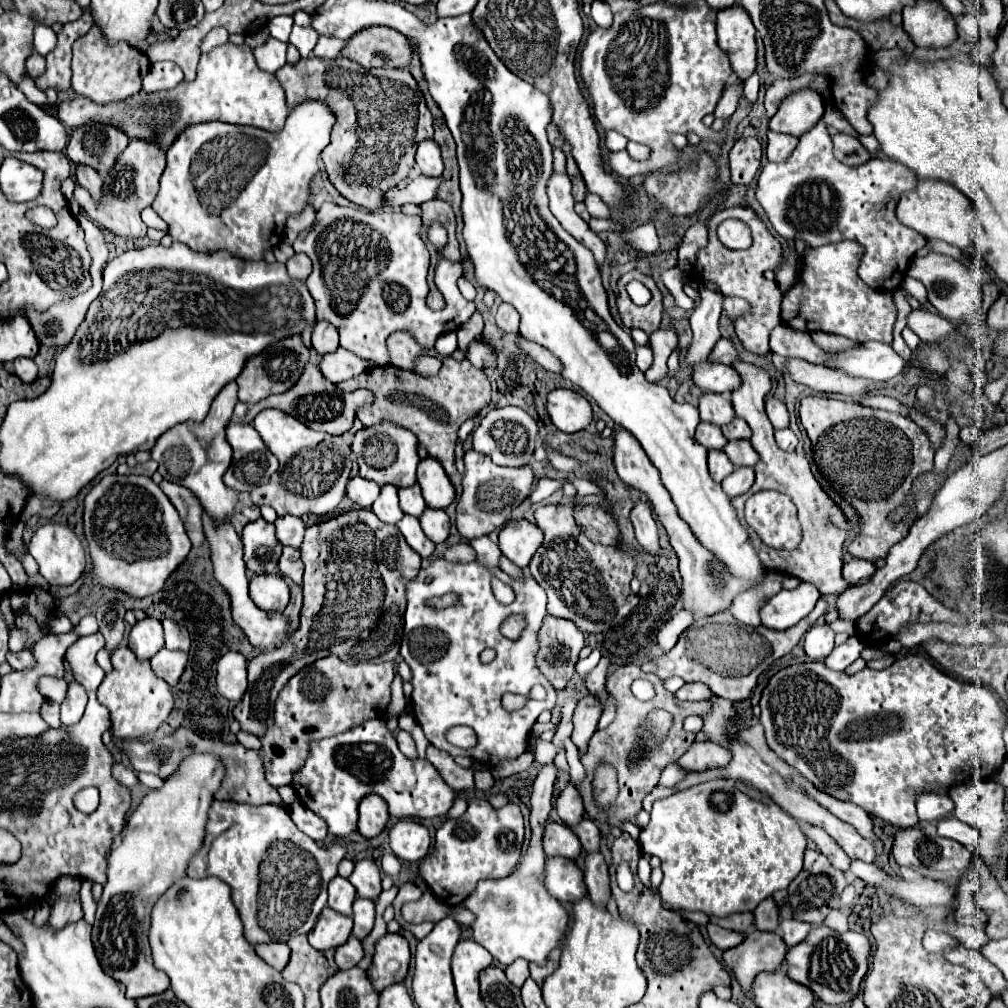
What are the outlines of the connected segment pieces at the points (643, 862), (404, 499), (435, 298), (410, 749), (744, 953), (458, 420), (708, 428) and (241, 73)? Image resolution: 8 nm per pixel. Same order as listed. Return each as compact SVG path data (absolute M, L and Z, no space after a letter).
M640 855L640 859L638 859L638 877L640 877L640 881L648 887L648 877L650 877L650 863L648 863L648 855Z
M418 485L400 489L398 495L400 495L400 507L402 507L404 513L408 513L412 517L420 517L424 513L426 503L422 499L422 493L420 493L420 487Z
M428 277L428 283L430 283L428 307L432 307L432 309L440 309L440 307L444 307L444 297L440 295L440 291L438 291L438 289L434 289L434 281L432 281L432 277Z
M398 731L398 737L396 737L396 739L398 739L400 751L402 751L406 757L410 757L410 759L416 759L416 757L418 757L414 739L412 739L412 735L410 735L408 731Z
M750 931L746 939L728 951L724 951L722 959L726 967L734 973L742 993L748 997L752 983L758 973L762 971L776 971L780 969L784 955L788 951L788 945L780 939L778 933L766 933L766 931Z
M446 357L442 369L434 377L422 377L414 371L404 371L392 365L372 367L360 373L354 379L342 381L336 385L340 391L356 391L360 387L370 389L376 399L374 405L358 411L358 419L364 427L374 427L376 423L390 421L398 427L410 429L418 437L418 445L422 445L430 457L436 457L448 475L456 473L454 465L454 445L458 439L460 425L470 417L480 413L490 403L490 383L482 369L476 369L468 359L456 361Z
M700 423L696 429L696 439L706 447L706 449L722 449L728 441L724 439L720 427L712 425L712 423Z
M230 41L200 55L198 77L192 83L182 81L168 91L138 91L136 95L132 95L132 99L124 99L120 103L100 105L92 103L92 99L78 97L58 105L58 119L70 129L82 127L84 123L92 121L106 123L124 131L132 139L152 139L164 149L168 149L176 141L176 135L192 123L222 121L236 125L252 125L264 131L280 131L284 127L286 117L288 105L284 89L280 87L276 75L260 71L254 53L246 43L234 45Z

